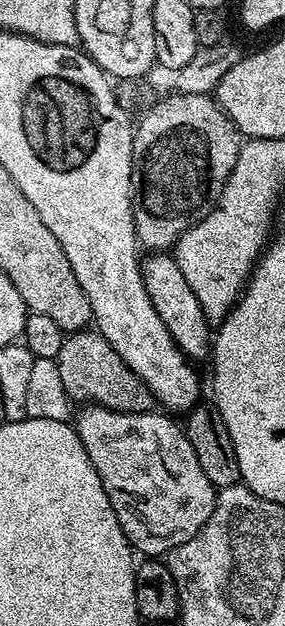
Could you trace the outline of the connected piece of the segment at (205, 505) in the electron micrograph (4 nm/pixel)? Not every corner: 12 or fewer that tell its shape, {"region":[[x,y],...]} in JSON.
{"region":[[83,409],[75,432],[128,543],[163,557],[217,488],[167,413]]}

